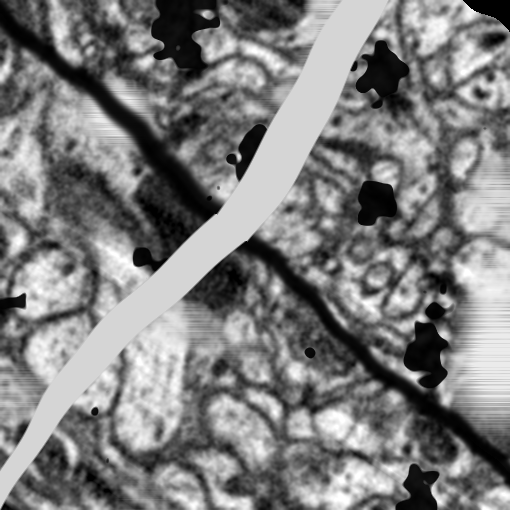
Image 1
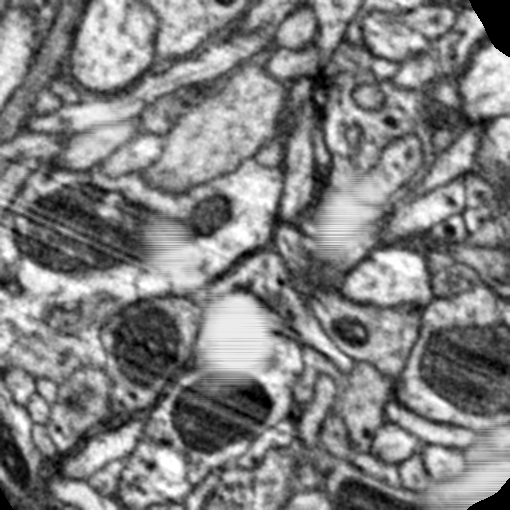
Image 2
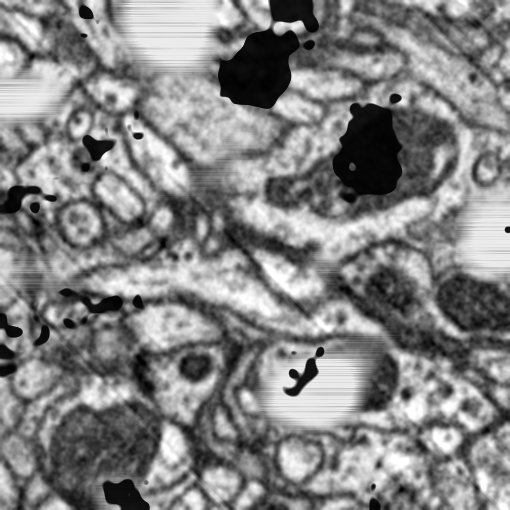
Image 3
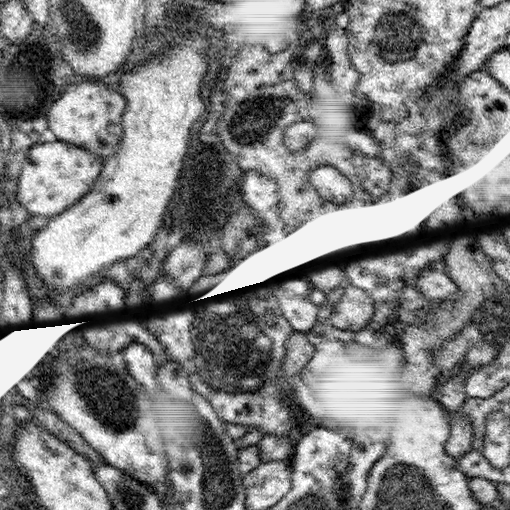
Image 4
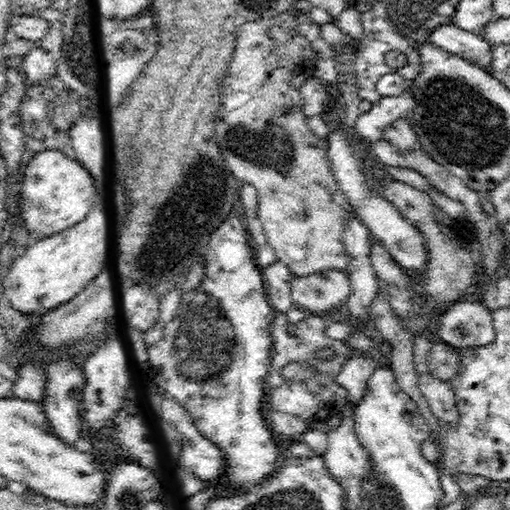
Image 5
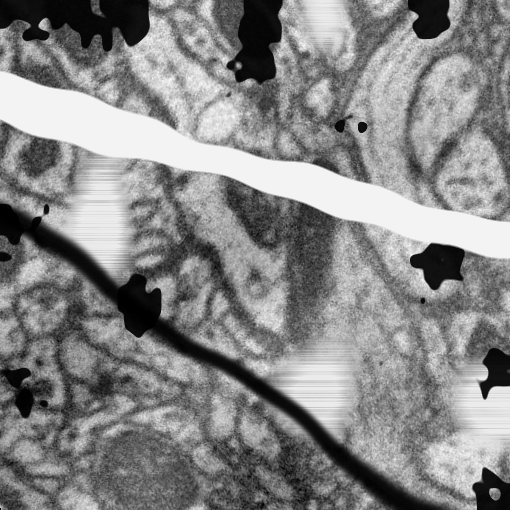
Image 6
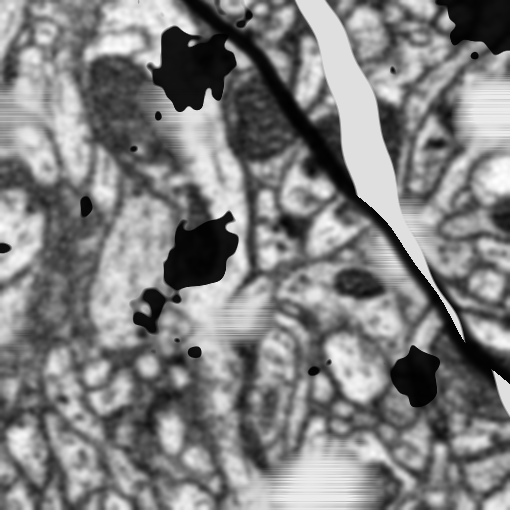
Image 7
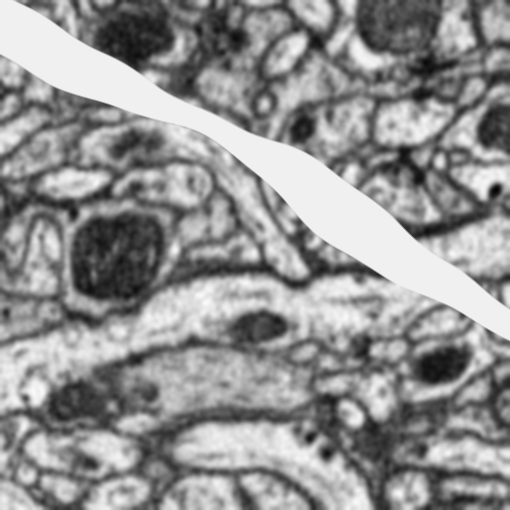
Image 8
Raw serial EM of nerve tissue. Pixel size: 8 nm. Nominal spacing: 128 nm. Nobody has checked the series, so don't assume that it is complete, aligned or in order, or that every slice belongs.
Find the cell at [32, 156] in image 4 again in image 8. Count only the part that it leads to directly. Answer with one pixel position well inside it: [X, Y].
[206, 509]

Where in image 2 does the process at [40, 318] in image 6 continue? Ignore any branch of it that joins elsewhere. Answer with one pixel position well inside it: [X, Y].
[392, 445]

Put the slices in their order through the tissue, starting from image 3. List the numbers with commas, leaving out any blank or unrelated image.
3, 2, 7, 8, 6, 5, 1, 4

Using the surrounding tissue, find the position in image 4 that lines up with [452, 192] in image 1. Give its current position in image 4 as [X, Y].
[450, 350]

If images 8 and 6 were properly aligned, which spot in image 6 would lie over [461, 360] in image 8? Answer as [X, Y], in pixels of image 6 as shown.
[232, 2]

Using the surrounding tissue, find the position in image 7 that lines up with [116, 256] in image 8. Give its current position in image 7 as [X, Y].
[271, 118]

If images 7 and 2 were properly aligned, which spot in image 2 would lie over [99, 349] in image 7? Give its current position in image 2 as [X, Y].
[249, 89]

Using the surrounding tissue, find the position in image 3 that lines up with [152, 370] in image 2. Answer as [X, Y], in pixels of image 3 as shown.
[396, 316]

